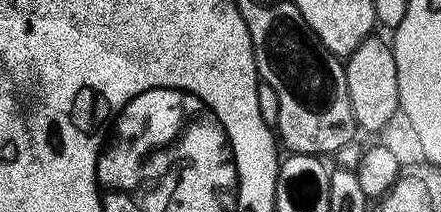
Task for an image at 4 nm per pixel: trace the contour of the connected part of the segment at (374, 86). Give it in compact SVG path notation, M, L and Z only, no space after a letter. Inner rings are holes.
M377 37L363 39L347 56L344 63L346 85L350 93L352 116L356 119L359 130L379 133L385 125L400 110L400 94L398 93L398 69L394 61L394 53L387 42Z

